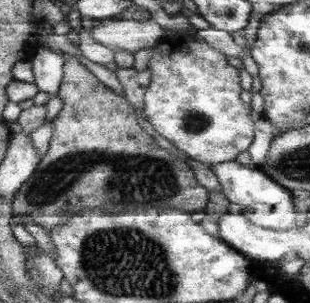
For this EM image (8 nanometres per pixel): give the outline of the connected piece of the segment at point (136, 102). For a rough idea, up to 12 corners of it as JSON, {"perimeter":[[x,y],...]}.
{"perimeter":[[118,67],[114,73],[127,101],[145,118],[144,94],[151,82],[142,71]]}

